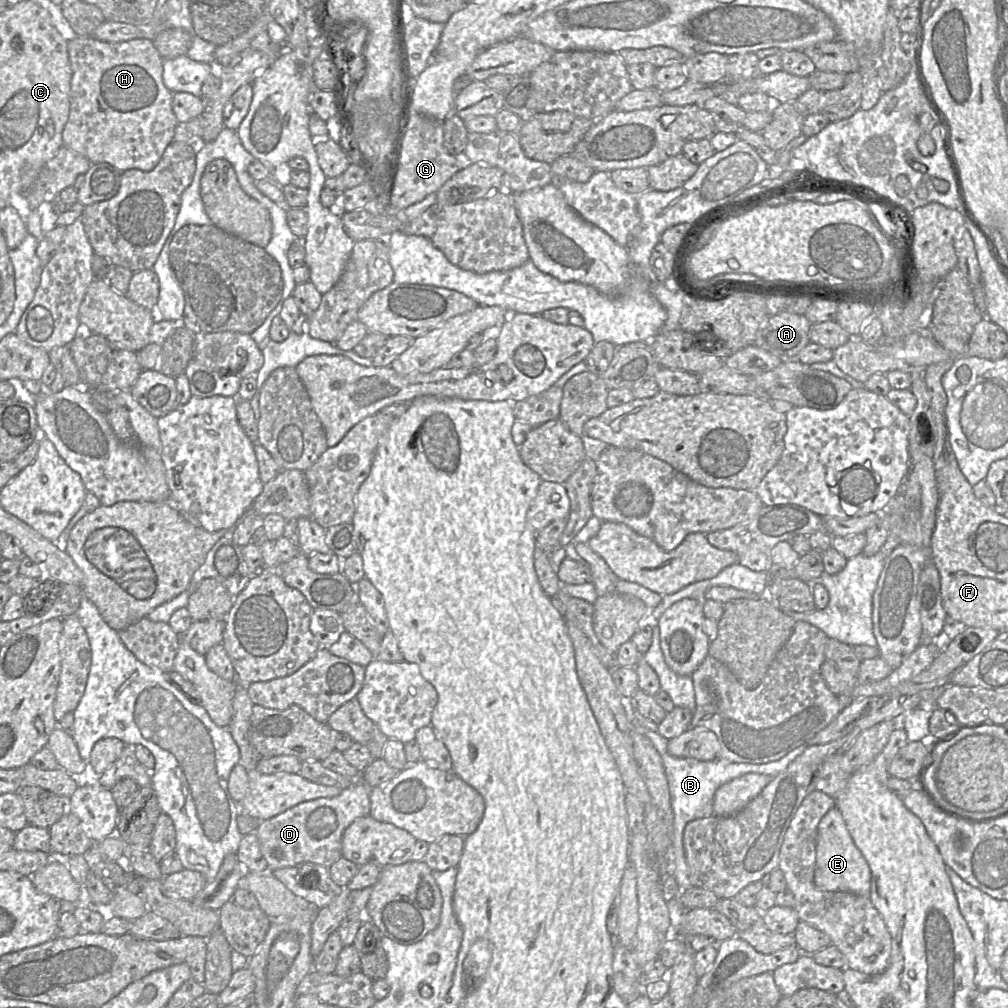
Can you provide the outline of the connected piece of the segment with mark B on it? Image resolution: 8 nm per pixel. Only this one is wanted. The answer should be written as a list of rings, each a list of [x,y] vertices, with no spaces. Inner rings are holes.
[[[626,702],[625,705],[626,715],[632,725],[632,728],[634,728],[638,733],[647,737],[652,742],[663,762],[670,793],[671,807],[674,814],[672,831],[674,863],[672,863],[671,875],[675,878],[680,891],[686,890],[690,887],[693,887],[690,882],[689,870],[683,847],[683,832],[686,824],[692,820],[706,818],[713,815],[714,794],[721,785],[747,773],[764,774],[774,778],[784,771],[793,760],[801,755],[807,749],[808,744],[804,743],[796,747],[777,761],[764,764],[737,763],[730,762],[725,759],[700,761],[693,758],[674,757],[667,751],[668,739],[661,736],[658,732],[652,732],[649,729],[643,727],[639,722],[637,722],[632,711],[627,707]]]

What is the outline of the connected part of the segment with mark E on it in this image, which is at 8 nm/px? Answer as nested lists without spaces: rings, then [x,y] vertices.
[[[834,806],[820,820],[817,827],[814,884],[823,891],[843,891],[868,897],[871,871],[867,861],[855,845],[840,810]]]

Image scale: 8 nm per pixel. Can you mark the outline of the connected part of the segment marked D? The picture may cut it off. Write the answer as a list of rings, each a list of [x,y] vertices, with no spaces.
[[[360,781],[353,783],[332,798],[302,802],[285,812],[261,821],[254,832],[259,840],[269,871],[302,863],[315,863],[329,868],[341,857],[342,836],[356,819],[370,813],[370,789]]]

